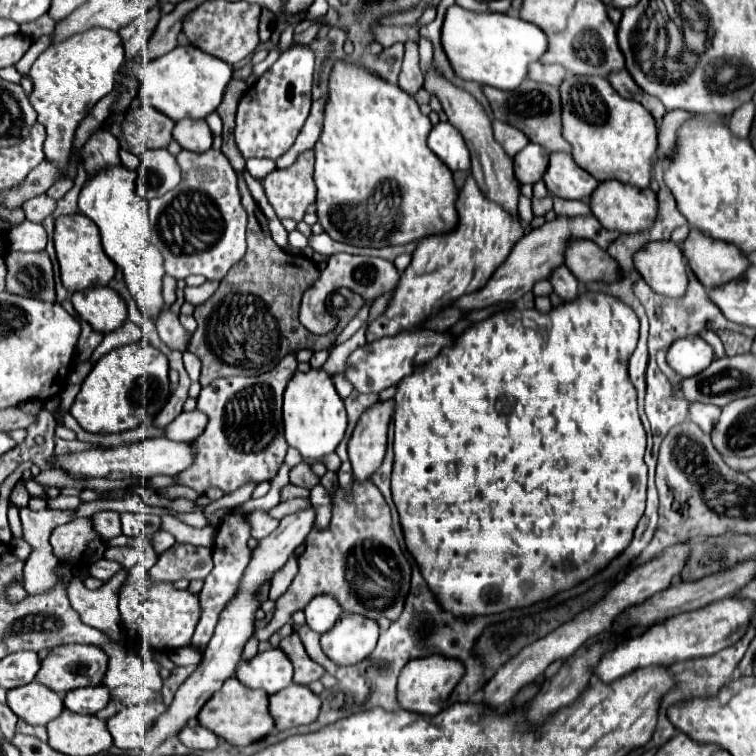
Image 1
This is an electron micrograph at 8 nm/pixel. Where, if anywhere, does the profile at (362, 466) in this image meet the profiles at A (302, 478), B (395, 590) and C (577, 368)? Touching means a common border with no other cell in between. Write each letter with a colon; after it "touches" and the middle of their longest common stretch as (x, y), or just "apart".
A: apart
B: touches (362, 481)
C: touches (393, 408)

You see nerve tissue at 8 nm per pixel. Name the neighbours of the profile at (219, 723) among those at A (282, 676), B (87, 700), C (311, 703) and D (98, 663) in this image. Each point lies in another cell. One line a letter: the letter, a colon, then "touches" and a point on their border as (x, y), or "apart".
A: touches (251, 686)
B: apart
C: touches (271, 714)
D: apart

